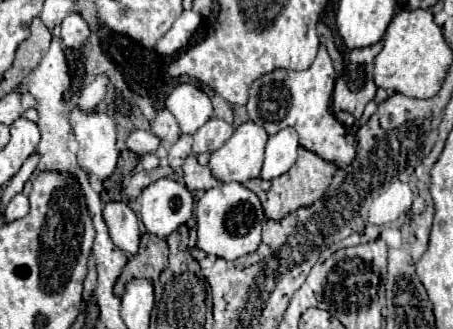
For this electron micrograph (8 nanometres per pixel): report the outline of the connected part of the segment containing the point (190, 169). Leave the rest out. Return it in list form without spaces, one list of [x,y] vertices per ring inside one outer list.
[[[188,156],[182,166],[185,174],[185,186],[193,190],[209,190],[219,186],[219,182],[213,178],[213,174],[208,167],[203,167],[195,156]]]

